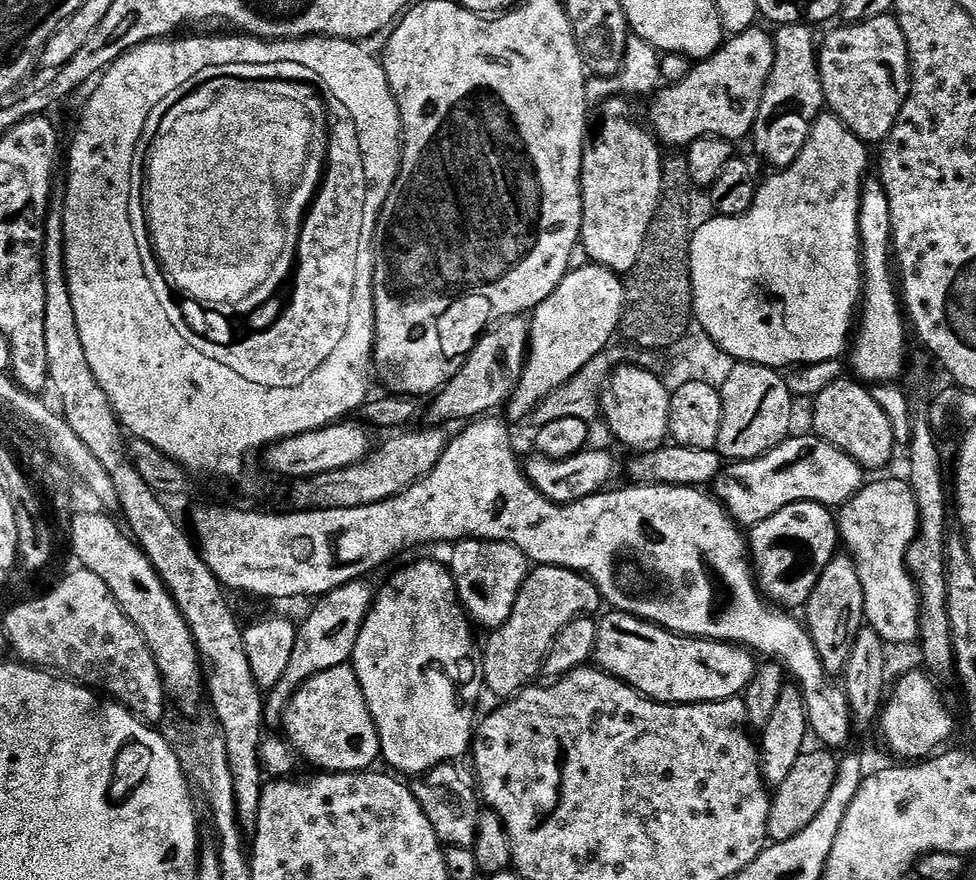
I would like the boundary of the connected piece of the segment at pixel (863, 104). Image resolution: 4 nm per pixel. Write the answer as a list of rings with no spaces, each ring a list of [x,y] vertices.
[[[887,14],[843,27],[830,33],[825,40],[823,37],[818,52],[825,105],[860,140],[871,141],[871,136],[886,138],[892,133],[892,127],[896,125],[898,114],[908,97],[908,89],[912,86],[912,66],[908,62],[908,47],[902,26],[896,21],[895,15]]]

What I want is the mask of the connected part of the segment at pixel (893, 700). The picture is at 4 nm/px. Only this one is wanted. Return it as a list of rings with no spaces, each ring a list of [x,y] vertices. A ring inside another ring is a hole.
[[[927,671],[908,672],[896,684],[896,689],[891,689],[886,703],[878,716],[878,726],[884,731],[884,740],[896,756],[902,756],[908,762],[920,762],[931,757],[952,736],[952,731],[956,728],[956,720],[952,717],[952,712],[948,709],[948,704],[944,701],[944,696],[940,693],[938,685],[932,681],[933,677]]]

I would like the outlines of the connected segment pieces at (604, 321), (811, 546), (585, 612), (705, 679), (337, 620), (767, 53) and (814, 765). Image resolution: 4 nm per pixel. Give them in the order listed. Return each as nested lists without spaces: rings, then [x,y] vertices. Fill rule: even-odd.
[[[584,262],[584,265],[573,267],[564,275],[562,282],[531,313],[531,332],[528,340],[527,360],[522,370],[521,378],[516,383],[510,399],[507,401],[506,409],[514,419],[520,420],[524,415],[535,413],[536,408],[543,400],[558,386],[570,382],[594,357],[613,343],[612,335],[616,327],[621,327],[626,315],[624,303],[624,290],[626,284],[617,273],[611,272],[609,268],[603,268],[600,264]]]
[[[818,501],[794,502],[753,527],[750,532],[750,556],[754,561],[759,583],[769,597],[772,595],[779,605],[788,610],[796,610],[796,607],[799,609],[807,603],[812,591],[818,586],[820,573],[826,570],[826,566],[830,565],[837,554],[837,517],[831,507]],[[792,544],[801,544],[808,555],[804,560],[804,572],[783,572],[779,568],[780,559],[783,558],[784,552],[791,550]]]
[[[537,565],[528,573],[508,621],[491,631],[482,655],[487,691],[505,700],[533,683],[543,669],[554,638],[571,621],[596,614],[603,607],[603,596],[588,576],[572,568]]]
[[[612,610],[609,613],[605,620],[599,621],[595,667],[610,673],[611,676],[617,676],[650,700],[664,704],[715,704],[717,700],[730,700],[744,694],[756,677],[757,657],[747,647],[698,636],[679,636],[676,632],[632,616],[628,612]]]
[[[364,580],[352,581],[342,587],[330,591],[321,597],[308,618],[297,627],[294,648],[286,671],[278,684],[269,689],[265,697],[264,721],[267,727],[283,723],[285,708],[293,700],[294,694],[314,674],[322,670],[332,669],[334,666],[349,663],[353,650],[356,649],[358,634],[368,616],[374,599],[374,590]]]
[[[760,26],[748,28],[740,35],[733,35],[721,47],[719,53],[701,60],[689,70],[689,76],[675,86],[668,86],[665,92],[657,91],[648,101],[648,120],[651,131],[661,145],[680,144],[684,140],[684,132],[693,132],[693,137],[720,137],[723,140],[739,142],[744,135],[753,131],[756,115],[760,109],[760,99],[764,93],[764,83],[768,80],[770,70],[774,66],[773,37],[768,36]]]
[[[829,749],[806,750],[799,756],[786,780],[773,793],[771,814],[768,819],[769,839],[774,842],[786,841],[800,834],[814,818],[826,800],[837,780],[838,761]]]

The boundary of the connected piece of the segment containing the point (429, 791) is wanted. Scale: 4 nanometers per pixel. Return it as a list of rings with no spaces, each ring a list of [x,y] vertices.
[[[456,762],[434,766],[423,776],[413,779],[410,787],[422,806],[422,814],[430,818],[434,834],[441,845],[448,848],[471,848],[478,834],[478,818],[482,811],[482,797],[477,785],[460,773],[461,765]]]

